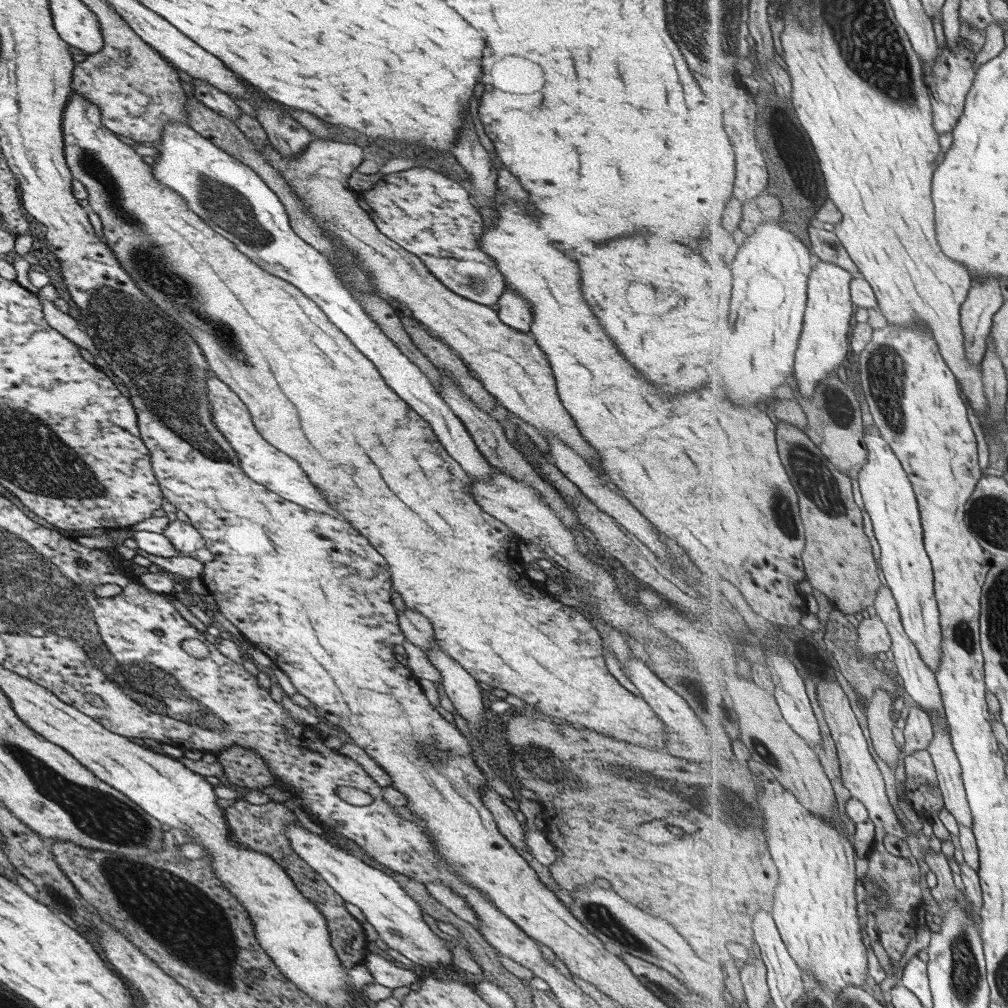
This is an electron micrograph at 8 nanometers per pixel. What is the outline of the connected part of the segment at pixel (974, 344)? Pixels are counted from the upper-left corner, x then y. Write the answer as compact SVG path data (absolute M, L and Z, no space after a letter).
M997 278L973 281L972 291L961 309L961 328L965 332L970 363L981 365L988 349L993 318L1005 303Z

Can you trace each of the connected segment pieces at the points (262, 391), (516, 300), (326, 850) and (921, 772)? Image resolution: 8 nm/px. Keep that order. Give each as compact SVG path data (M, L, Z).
M76 92L68 96L68 101L62 111L61 130L64 161L67 168L72 178L85 187L89 210L97 214L101 222L103 241L110 248L121 269L129 275L129 278L133 279L135 285L153 304L157 304L161 310L173 316L177 326L181 326L193 338L193 342L201 348L201 354L205 354L209 372L219 376L219 380L225 382L241 398L241 402L245 402L251 414L253 426L257 428L257 432L261 434L265 442L295 460L301 466L305 476L321 490L325 500L331 504L330 507L335 512L339 512L343 516L342 519L347 520L361 536L365 536L367 542L385 558L392 590L399 594L404 606L420 612L431 623L432 638L436 640L438 647L449 654L478 682L485 682L493 688L501 688L511 696L523 700L529 708L536 708L538 712L546 716L560 718L570 724L580 724L597 734L637 747L663 751L666 736L664 724L641 697L633 695L619 685L607 671L603 655L601 655L602 640L588 615L574 607L561 604L545 588L537 585L537 581L531 582L525 576L525 570L521 568L523 566L521 558L517 556L517 550L515 550L518 546L518 539L501 521L485 514L473 502L473 495L468 489L470 477L443 450L429 423L413 412L401 398L397 397L395 392L391 391L373 363L369 362L369 359L365 358L365 355L361 354L356 346L353 346L353 343L329 322L319 307L293 285L263 271L256 263L249 262L232 242L227 242L225 238L215 234L203 220L191 214L183 199L176 192L156 182L150 166L141 159L142 156L137 155L129 145L119 141L113 132L101 124L99 109Z
M505 286L503 294L498 298L497 316L498 320L509 326L511 330L527 333L531 325L532 310L530 302L523 297L517 296L509 286Z
M287 825L284 835L297 856L305 861L344 902L357 906L365 922L369 922L389 949L396 950L415 965L431 969L451 963L451 953L423 921L422 910L405 891L384 872L365 864L360 858L347 853L341 846L333 846L322 836L299 825Z
M922 749L906 756L906 780L899 800L907 803L919 817L933 822L933 815L945 809L943 791L940 790L937 768L932 755Z

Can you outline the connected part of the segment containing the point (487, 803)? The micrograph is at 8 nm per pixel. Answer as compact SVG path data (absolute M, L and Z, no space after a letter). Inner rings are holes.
M485 787L482 790L481 804L489 810L497 830L505 837L505 840L509 841L514 849L517 851L526 850L523 827L515 820L513 812L503 804L501 796L493 789Z

